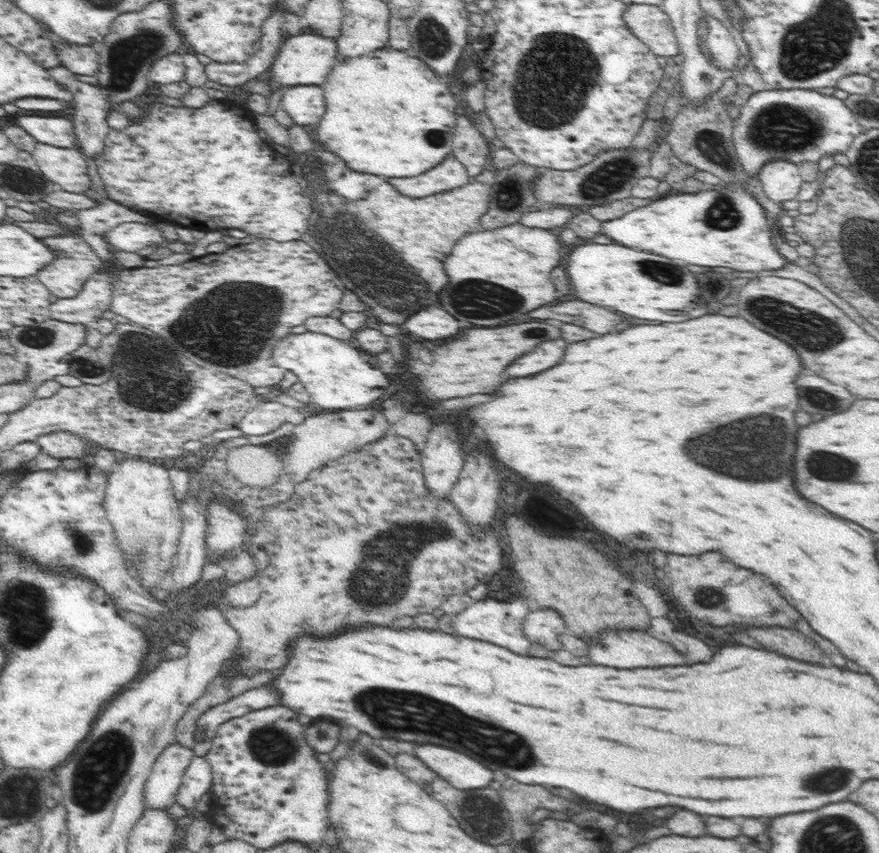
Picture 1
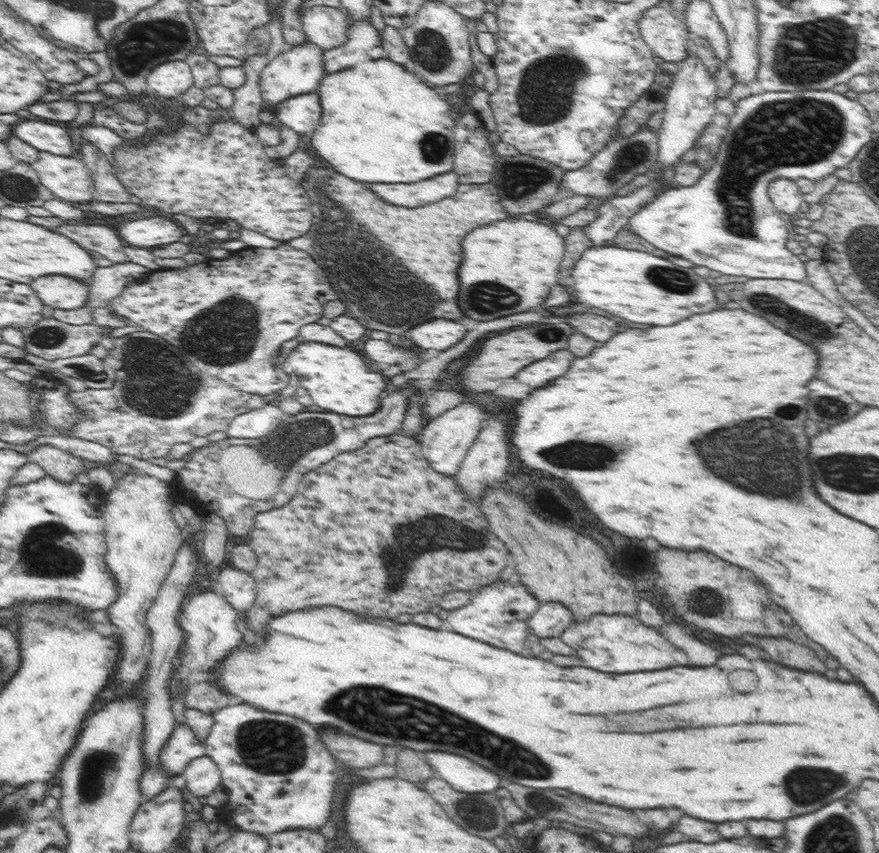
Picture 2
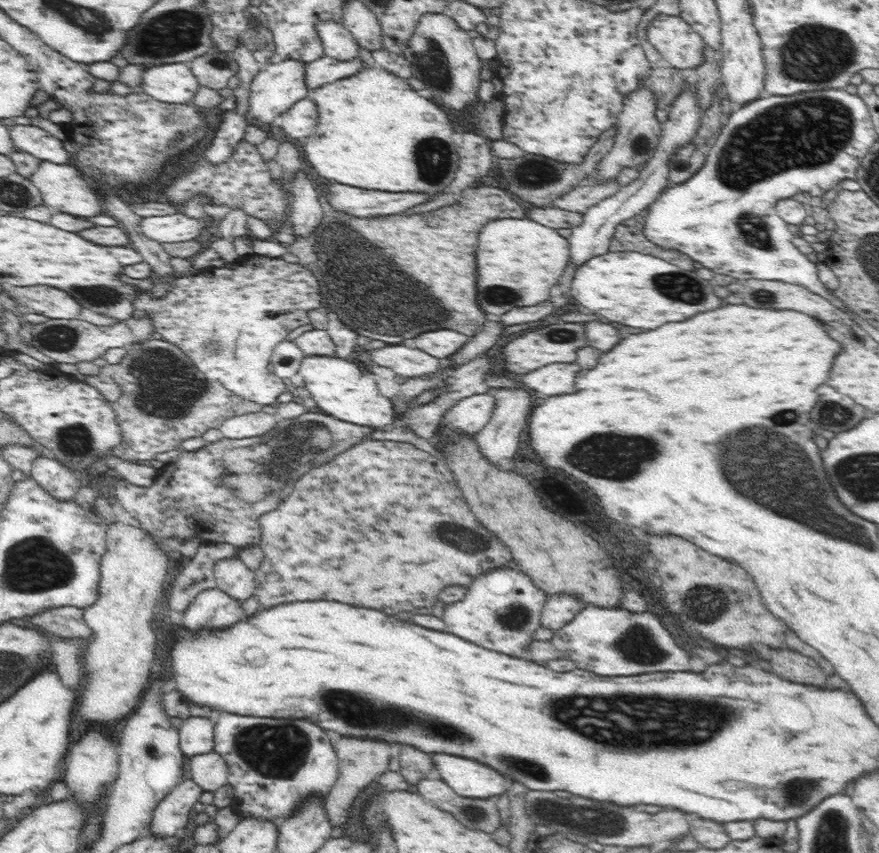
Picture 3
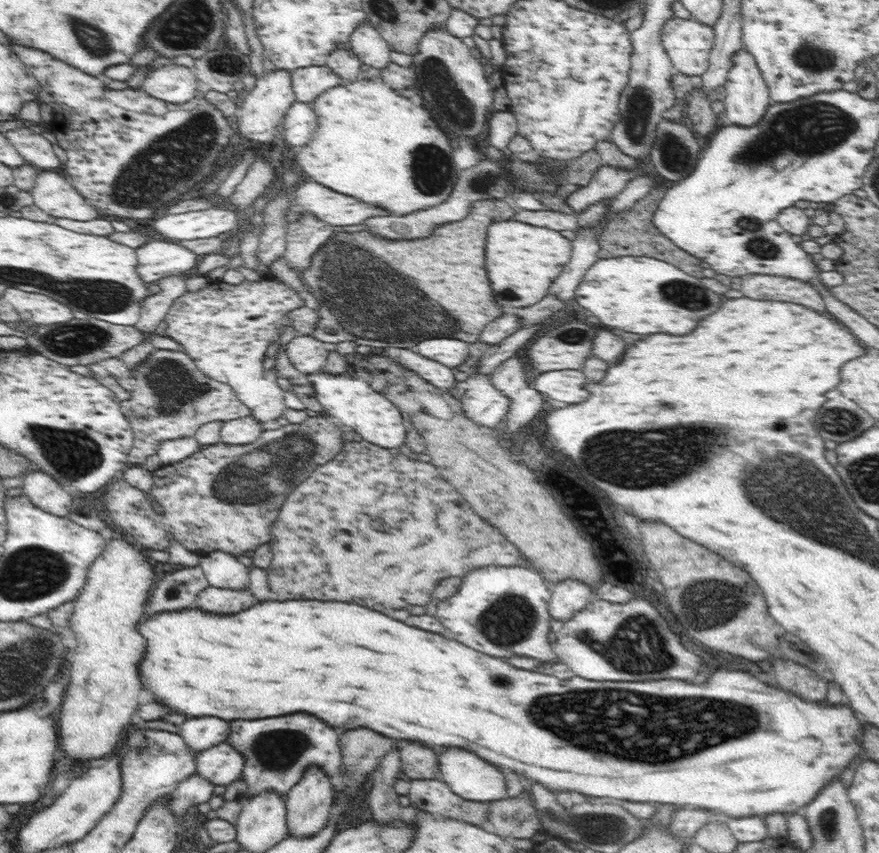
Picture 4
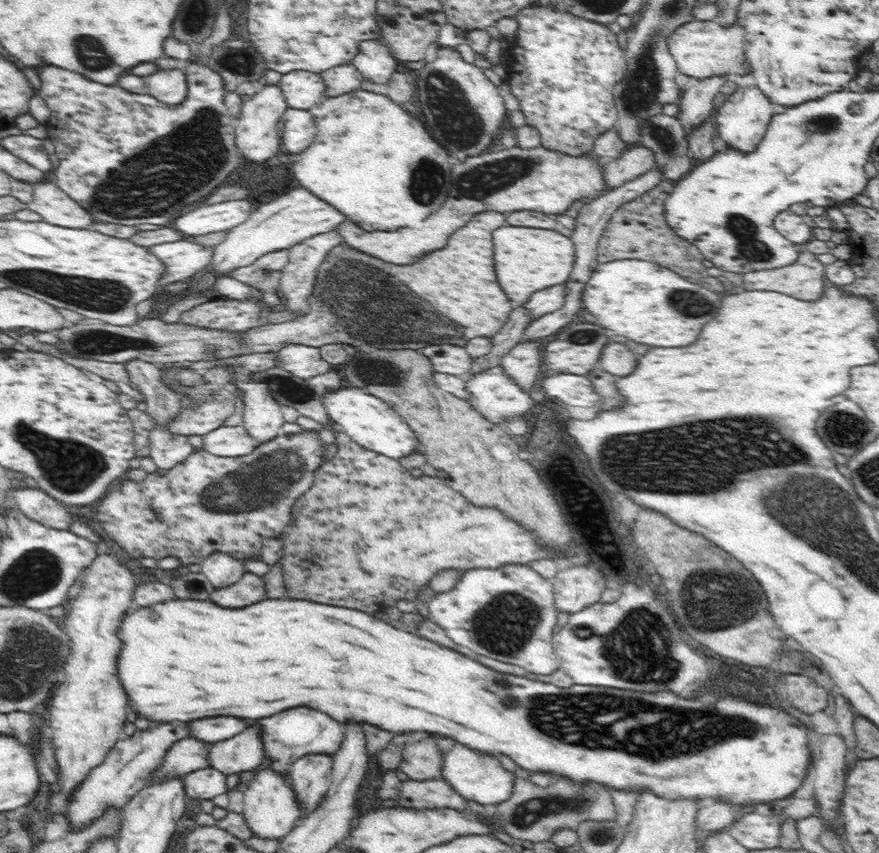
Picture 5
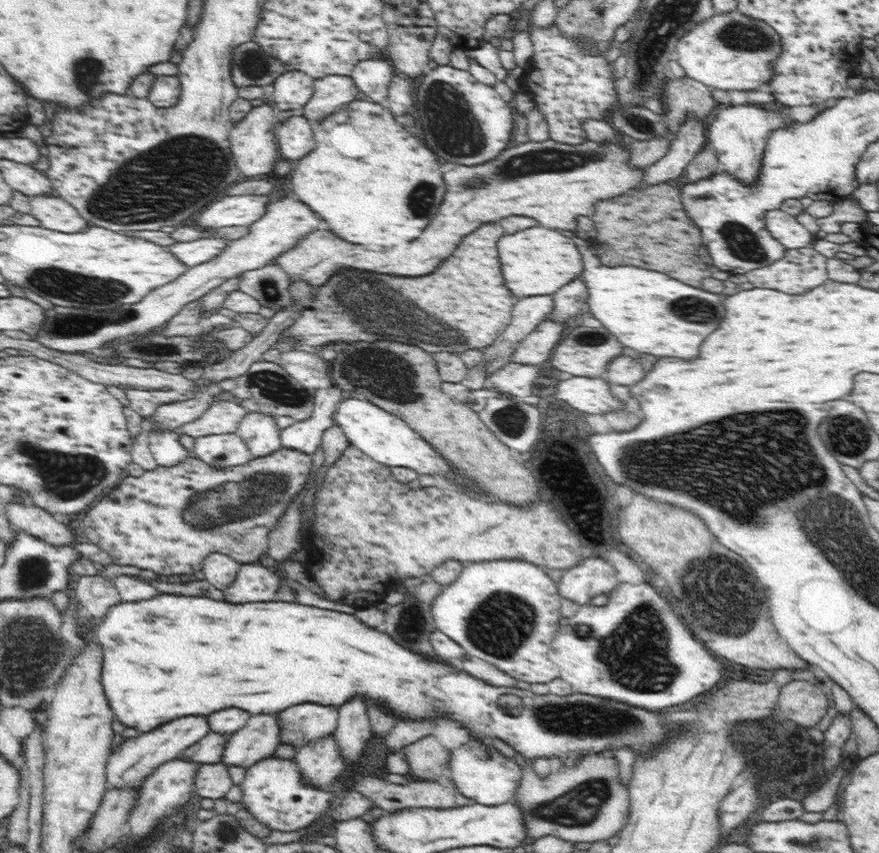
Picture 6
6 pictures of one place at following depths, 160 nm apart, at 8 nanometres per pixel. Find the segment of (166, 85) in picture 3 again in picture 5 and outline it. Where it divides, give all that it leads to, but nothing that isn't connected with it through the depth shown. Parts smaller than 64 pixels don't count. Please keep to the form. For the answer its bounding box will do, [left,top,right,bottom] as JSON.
[144,67,188,105]

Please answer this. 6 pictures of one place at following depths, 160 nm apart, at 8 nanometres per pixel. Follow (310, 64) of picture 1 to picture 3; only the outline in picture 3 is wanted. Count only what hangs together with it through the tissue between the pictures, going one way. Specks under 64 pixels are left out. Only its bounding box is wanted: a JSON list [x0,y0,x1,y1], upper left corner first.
[248,59,308,128]

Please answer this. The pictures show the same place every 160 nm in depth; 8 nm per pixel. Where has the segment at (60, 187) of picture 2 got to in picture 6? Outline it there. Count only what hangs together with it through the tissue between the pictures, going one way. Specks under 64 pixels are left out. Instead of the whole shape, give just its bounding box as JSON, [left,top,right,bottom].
[30,195,88,232]

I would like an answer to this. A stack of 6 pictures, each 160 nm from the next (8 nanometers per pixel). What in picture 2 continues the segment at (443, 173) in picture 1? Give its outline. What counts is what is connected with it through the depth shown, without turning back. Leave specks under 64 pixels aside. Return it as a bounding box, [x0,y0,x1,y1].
[367,170,461,207]

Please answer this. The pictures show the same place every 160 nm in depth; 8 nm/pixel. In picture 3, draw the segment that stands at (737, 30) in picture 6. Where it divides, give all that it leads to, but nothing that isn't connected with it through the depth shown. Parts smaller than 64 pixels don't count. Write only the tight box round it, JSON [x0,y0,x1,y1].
[645,14,704,69]

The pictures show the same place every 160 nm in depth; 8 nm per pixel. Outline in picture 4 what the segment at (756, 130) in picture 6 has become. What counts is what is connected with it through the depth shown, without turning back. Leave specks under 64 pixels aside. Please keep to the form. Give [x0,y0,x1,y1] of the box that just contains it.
[723,47,773,127]

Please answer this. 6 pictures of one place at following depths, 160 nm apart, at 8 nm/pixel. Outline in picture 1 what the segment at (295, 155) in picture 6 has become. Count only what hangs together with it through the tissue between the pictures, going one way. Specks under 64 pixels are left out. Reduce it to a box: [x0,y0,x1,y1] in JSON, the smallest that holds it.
[280,85,325,125]

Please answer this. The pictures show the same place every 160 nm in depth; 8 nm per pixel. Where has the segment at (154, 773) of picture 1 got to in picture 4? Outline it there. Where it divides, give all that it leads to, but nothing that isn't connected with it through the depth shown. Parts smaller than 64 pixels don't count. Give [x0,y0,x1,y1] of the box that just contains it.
[178,716,231,754]

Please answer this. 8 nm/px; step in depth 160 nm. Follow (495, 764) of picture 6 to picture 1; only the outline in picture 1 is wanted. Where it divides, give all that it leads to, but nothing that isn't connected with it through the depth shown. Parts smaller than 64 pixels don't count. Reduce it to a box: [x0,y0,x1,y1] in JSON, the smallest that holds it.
[416,746,494,790]

